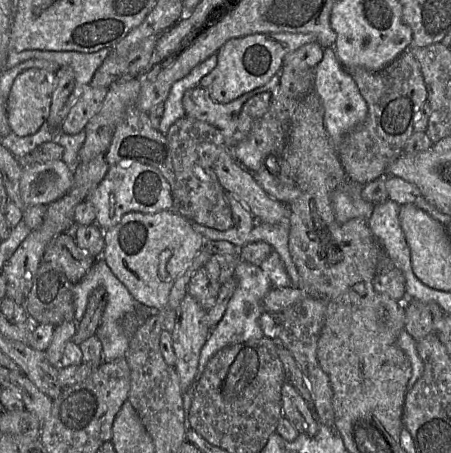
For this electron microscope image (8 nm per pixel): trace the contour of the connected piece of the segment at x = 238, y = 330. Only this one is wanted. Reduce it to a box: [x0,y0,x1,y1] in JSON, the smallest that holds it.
[183,260,273,431]

